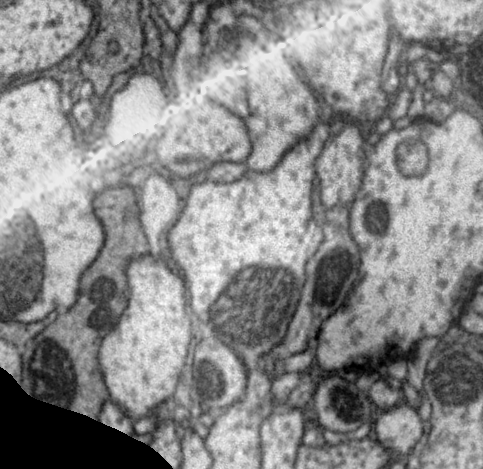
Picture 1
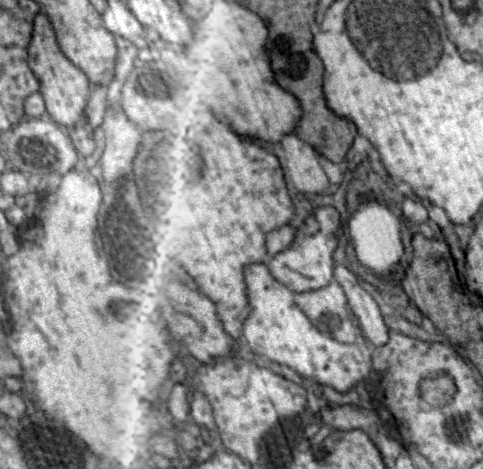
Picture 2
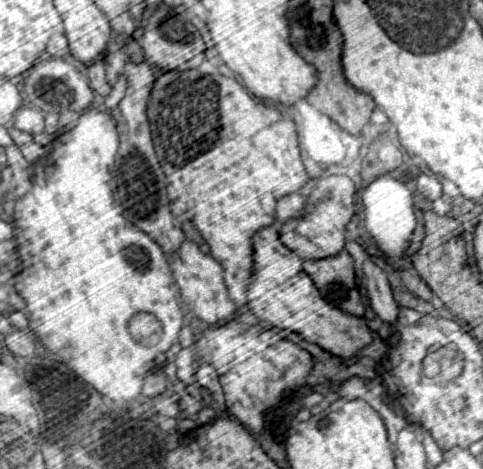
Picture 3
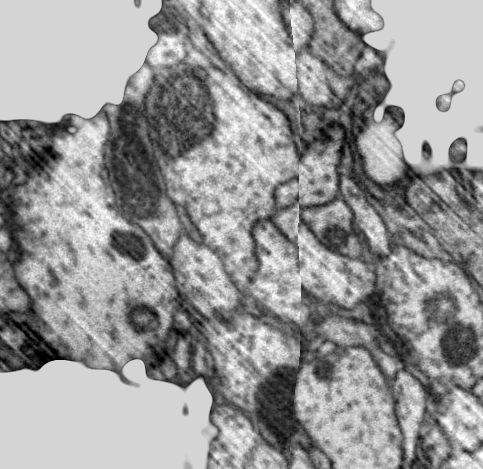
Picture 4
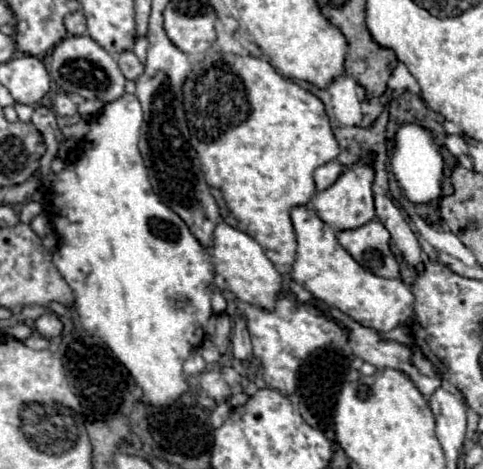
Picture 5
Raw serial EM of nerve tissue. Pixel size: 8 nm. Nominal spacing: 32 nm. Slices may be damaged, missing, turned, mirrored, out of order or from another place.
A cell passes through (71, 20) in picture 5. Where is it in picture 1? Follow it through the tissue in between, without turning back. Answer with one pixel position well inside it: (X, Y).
(313, 437)

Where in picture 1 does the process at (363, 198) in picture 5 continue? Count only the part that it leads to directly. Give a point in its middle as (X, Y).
(212, 132)

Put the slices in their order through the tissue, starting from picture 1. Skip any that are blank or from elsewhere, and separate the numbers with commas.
1, 3, 2, 4, 5

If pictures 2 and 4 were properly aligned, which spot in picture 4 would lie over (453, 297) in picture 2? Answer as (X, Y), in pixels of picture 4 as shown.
(459, 215)

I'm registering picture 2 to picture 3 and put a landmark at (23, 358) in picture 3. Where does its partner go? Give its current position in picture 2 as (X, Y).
(17, 420)

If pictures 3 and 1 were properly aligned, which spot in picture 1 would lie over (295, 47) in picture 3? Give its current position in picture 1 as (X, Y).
(124, 296)

